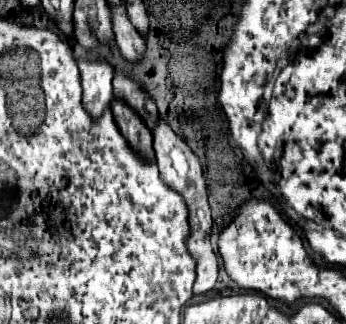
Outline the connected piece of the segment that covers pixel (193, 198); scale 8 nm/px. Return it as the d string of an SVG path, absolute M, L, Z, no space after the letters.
M158 116L158 122L152 130L154 136L154 152L156 152L156 160L158 160L158 168L162 174L162 180L174 188L176 192L180 192L190 208L190 228L192 234L188 238L188 250L194 252L198 266L196 266L196 284L194 284L194 294L204 294L210 292L218 280L218 254L214 252L212 244L210 244L210 232L212 232L212 214L210 214L210 204L208 204L208 192L206 192L206 178L204 178L204 170L202 164L198 160L198 156L192 152L192 148L186 144L186 140L182 140L172 128L170 124Z

